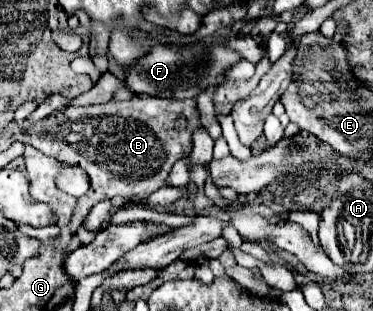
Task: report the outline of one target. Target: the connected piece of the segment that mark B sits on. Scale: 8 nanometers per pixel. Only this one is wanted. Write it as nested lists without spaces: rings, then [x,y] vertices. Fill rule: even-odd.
[[[145,95],[129,101],[109,101],[103,105],[65,107],[37,123],[23,121],[19,141],[23,145],[35,145],[35,149],[47,153],[49,157],[79,165],[87,171],[91,189],[77,201],[69,227],[75,235],[91,207],[103,201],[103,197],[147,197],[159,187],[165,187],[173,163],[191,151],[191,135],[197,127],[201,127],[201,121],[193,99],[169,101]],[[179,117],[189,117],[185,129],[175,127]],[[99,133],[107,133],[107,145],[105,141],[99,141]]]

